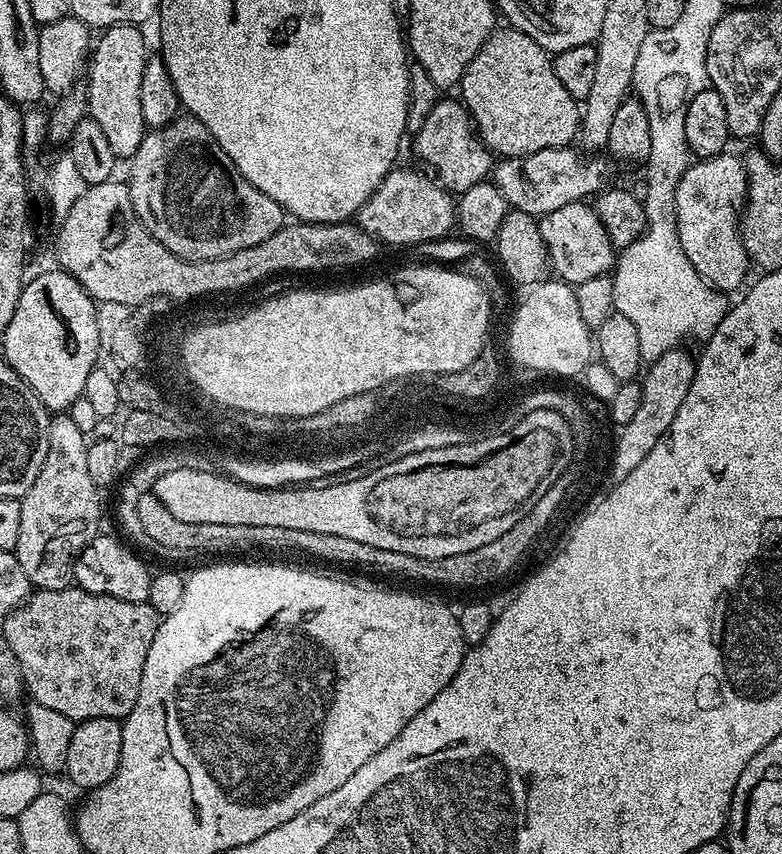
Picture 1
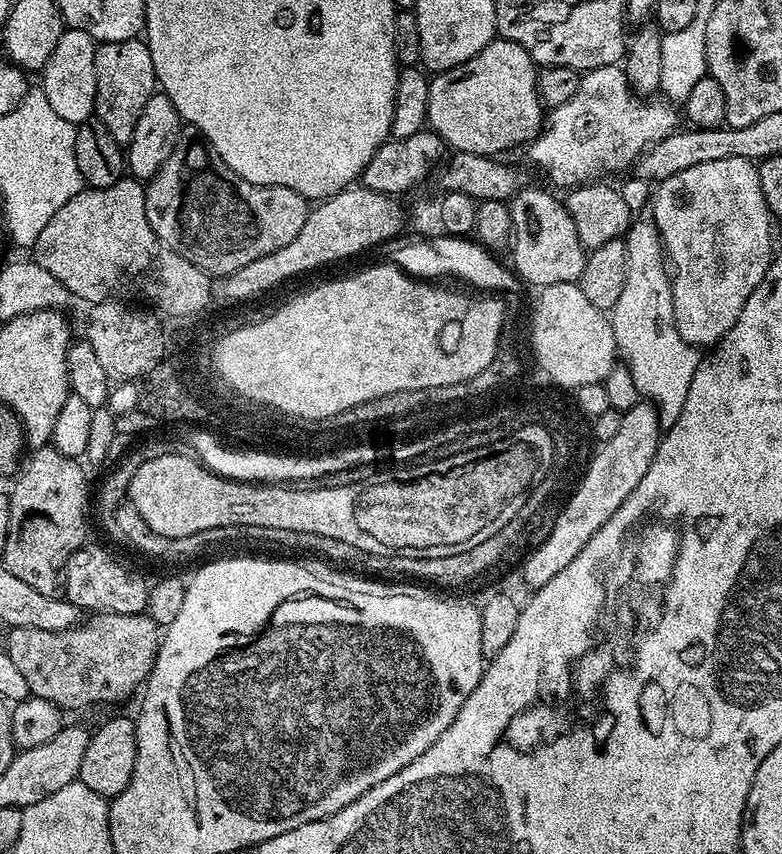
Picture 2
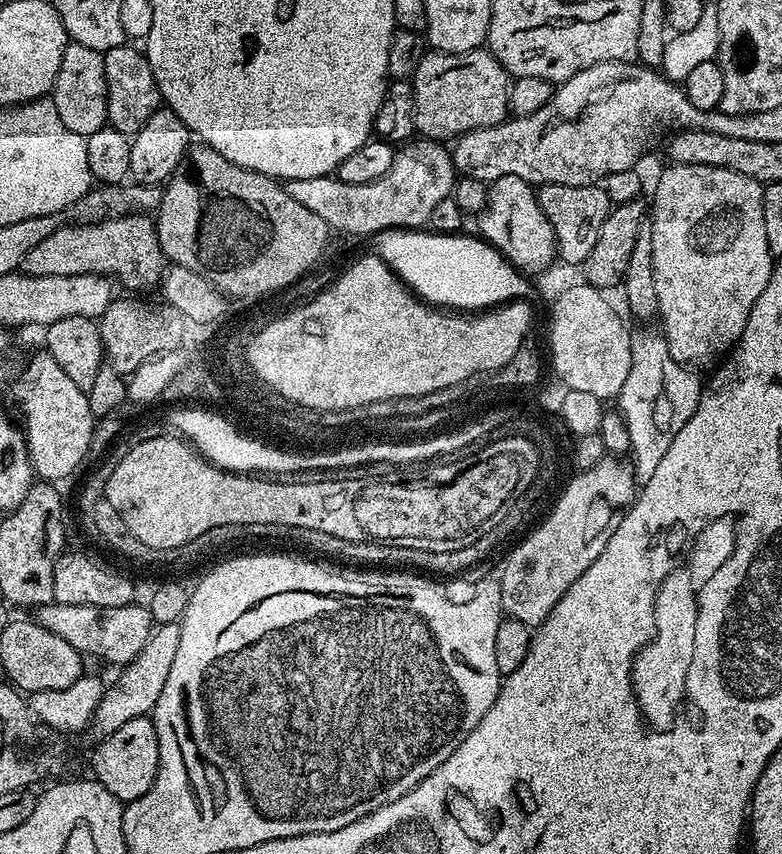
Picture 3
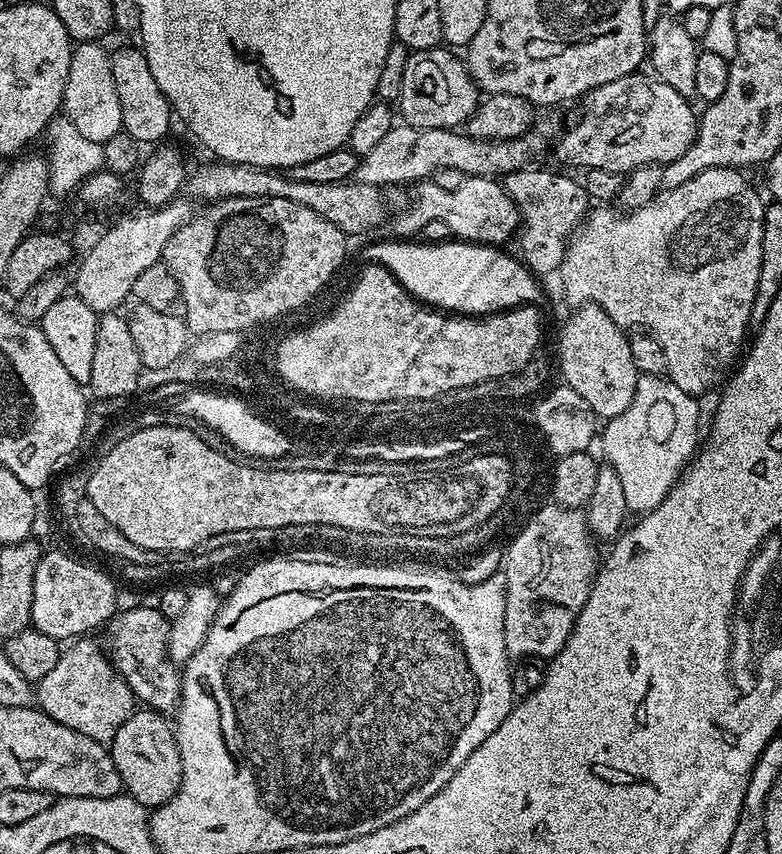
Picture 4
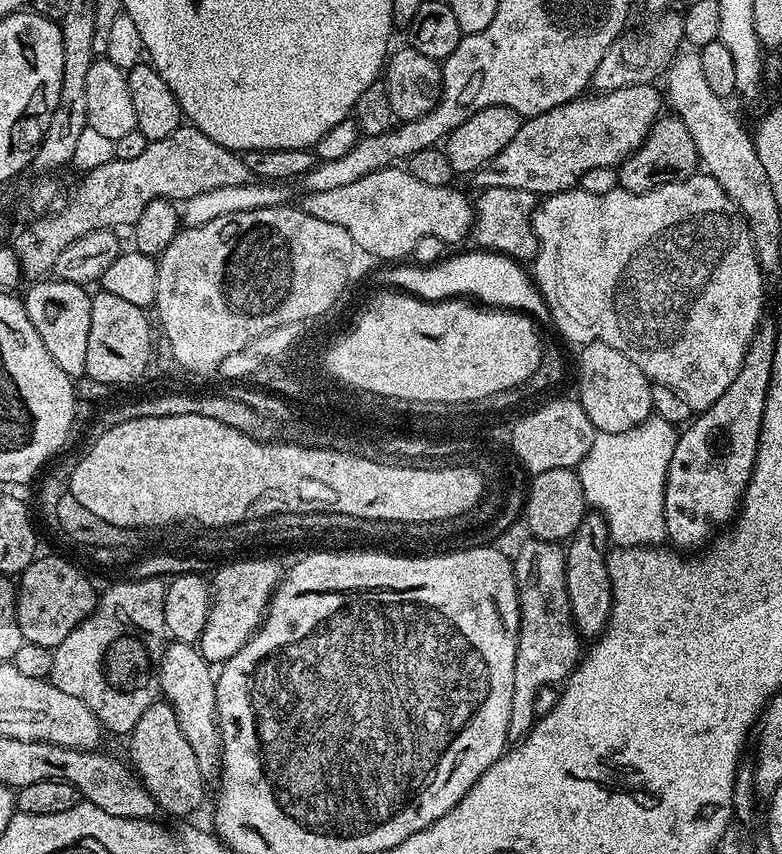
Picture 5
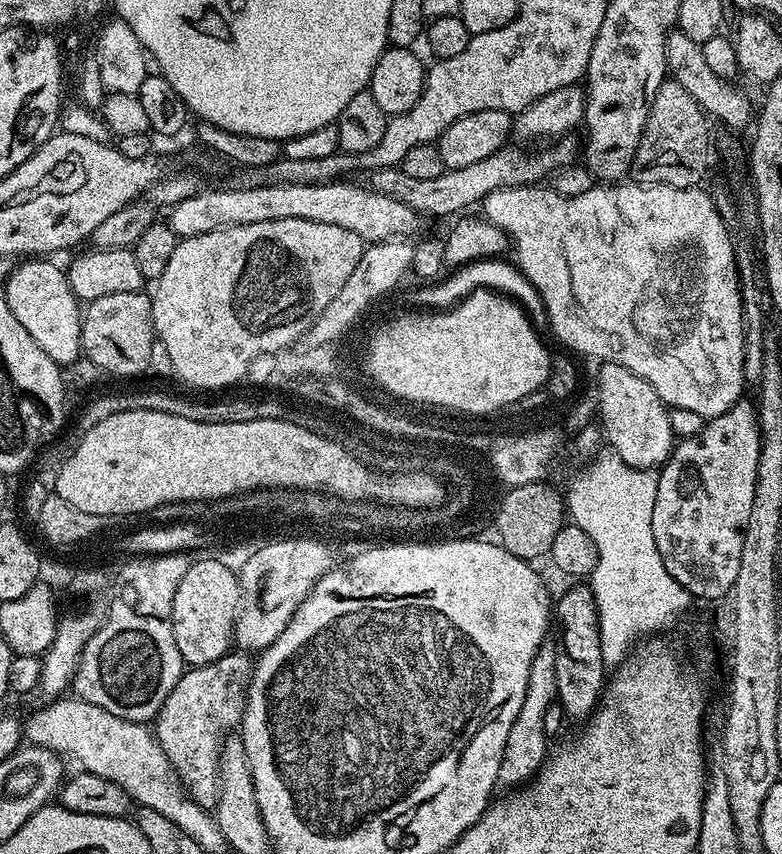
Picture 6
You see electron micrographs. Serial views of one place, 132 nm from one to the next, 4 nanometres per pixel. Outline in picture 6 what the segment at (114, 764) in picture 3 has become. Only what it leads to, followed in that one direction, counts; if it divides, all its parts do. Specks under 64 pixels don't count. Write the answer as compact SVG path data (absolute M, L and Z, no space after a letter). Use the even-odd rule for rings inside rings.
M227 659L217 660L214 664L192 666L178 678L174 690L162 702L160 712L154 721L154 735L166 758L170 758L170 766L176 771L178 779L184 783L184 791L199 808L215 809L216 799L220 793L220 750L224 720L228 716L228 708L224 704L232 704L236 695L241 695L242 688L232 679L236 672L228 665Z

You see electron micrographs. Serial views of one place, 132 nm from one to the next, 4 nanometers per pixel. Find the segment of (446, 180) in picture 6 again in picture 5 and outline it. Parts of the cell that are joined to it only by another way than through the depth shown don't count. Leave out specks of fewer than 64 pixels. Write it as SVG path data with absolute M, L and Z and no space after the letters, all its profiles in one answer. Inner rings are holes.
M639 84L638 86L626 86L625 88L619 88L613 92L601 92L599 94L581 95L579 98L566 102L562 106L554 106L554 110L546 110L542 114L537 116L527 117L521 123L518 134L514 134L514 138L510 143L502 149L502 154L498 154L493 160L488 163L484 168L479 168L477 172L471 173L470 180L476 187L476 190L483 190L485 188L505 188L506 190L526 190L527 192L536 193L537 197L547 198L555 194L555 192L567 192L575 189L576 184L580 179L583 178L587 172L592 172L595 168L612 168L615 169L617 166L624 163L624 159L631 156L633 152L636 152L644 145L644 139L650 134L652 127L656 125L657 120L662 115L662 92L659 87L653 86L652 84Z

